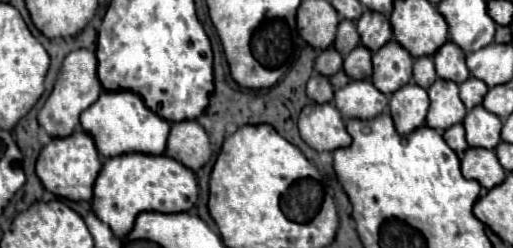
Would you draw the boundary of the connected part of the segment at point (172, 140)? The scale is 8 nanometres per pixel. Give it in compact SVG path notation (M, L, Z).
M197 121L173 123L165 155L185 163L191 171L201 169L211 157L211 143L205 129Z

